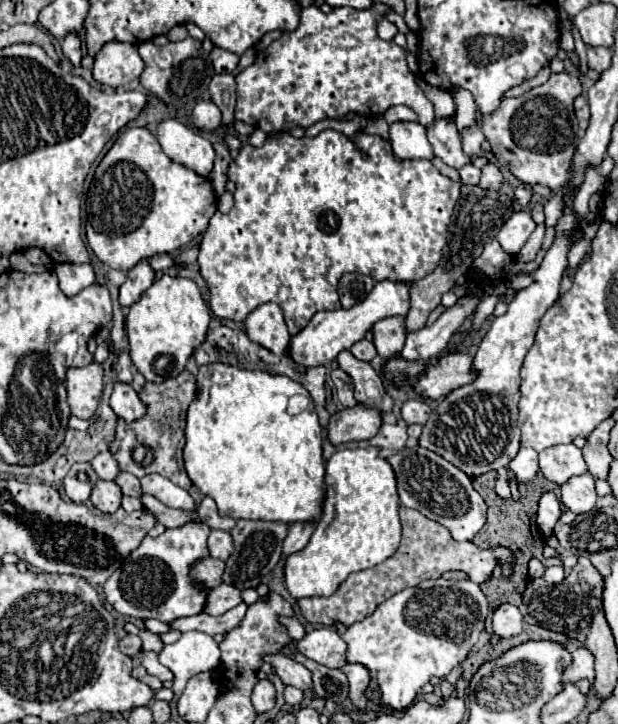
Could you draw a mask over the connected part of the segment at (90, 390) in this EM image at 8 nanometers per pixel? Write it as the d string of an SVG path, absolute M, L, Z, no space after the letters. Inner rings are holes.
M90 363L88 367L74 369L66 373L68 381L68 405L72 415L80 419L90 419L100 403L104 387L104 371L100 363Z

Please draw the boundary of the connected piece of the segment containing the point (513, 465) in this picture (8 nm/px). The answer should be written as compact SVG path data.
M520 447L518 455L510 461L508 467L514 471L518 483L528 483L538 471L538 453L530 447Z

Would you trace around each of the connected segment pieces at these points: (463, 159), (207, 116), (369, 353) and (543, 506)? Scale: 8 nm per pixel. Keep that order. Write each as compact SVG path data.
M440 119L428 127L428 141L434 149L434 157L440 157L446 165L460 169L462 165L470 163L470 157L466 157L462 151L460 135L452 121Z
M200 101L192 111L192 123L202 131L210 131L222 123L222 113L212 101Z
M362 339L362 341L354 343L350 351L352 351L352 355L354 355L356 359L360 359L360 361L368 361L368 363L376 357L374 343L372 343L372 341L366 341L366 339Z
M546 491L546 493L540 497L538 515L536 515L536 523L538 523L540 531L542 531L542 535L548 535L548 533L554 529L560 513L562 513L562 511L560 511L560 503L558 503L556 495L554 495L552 491Z

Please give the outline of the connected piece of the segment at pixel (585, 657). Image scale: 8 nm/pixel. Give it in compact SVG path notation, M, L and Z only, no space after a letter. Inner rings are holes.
M580 647L572 653L572 663L564 667L562 683L576 683L580 679L594 679L594 657L586 647Z

